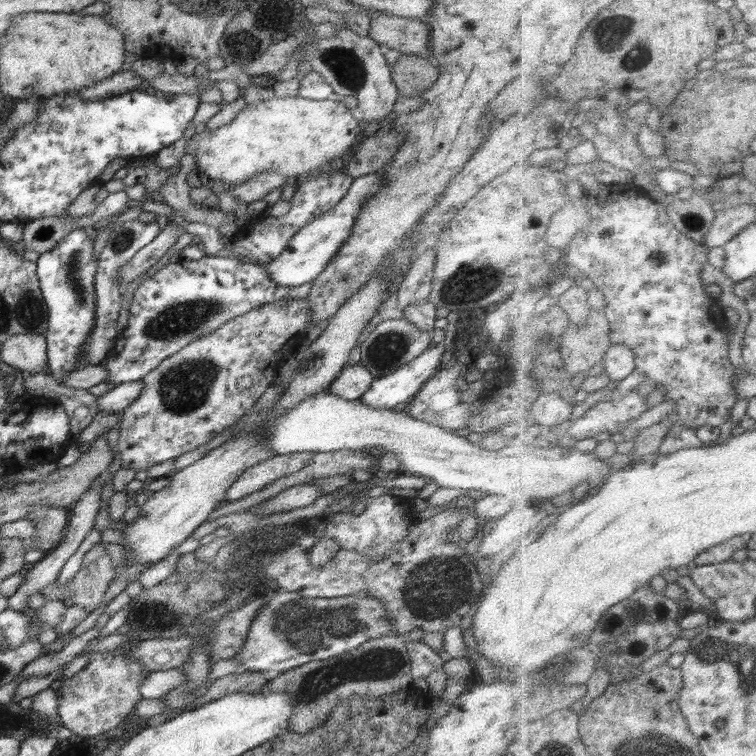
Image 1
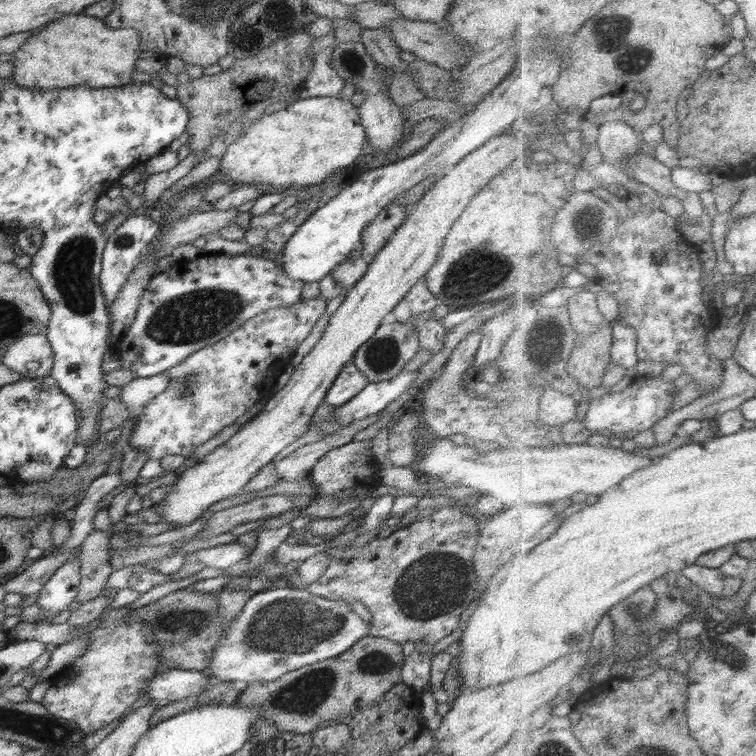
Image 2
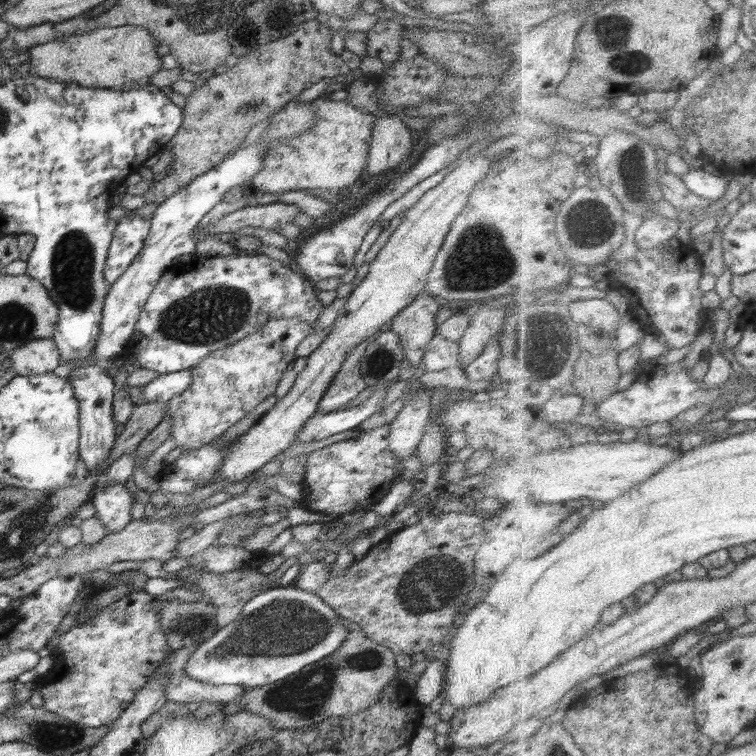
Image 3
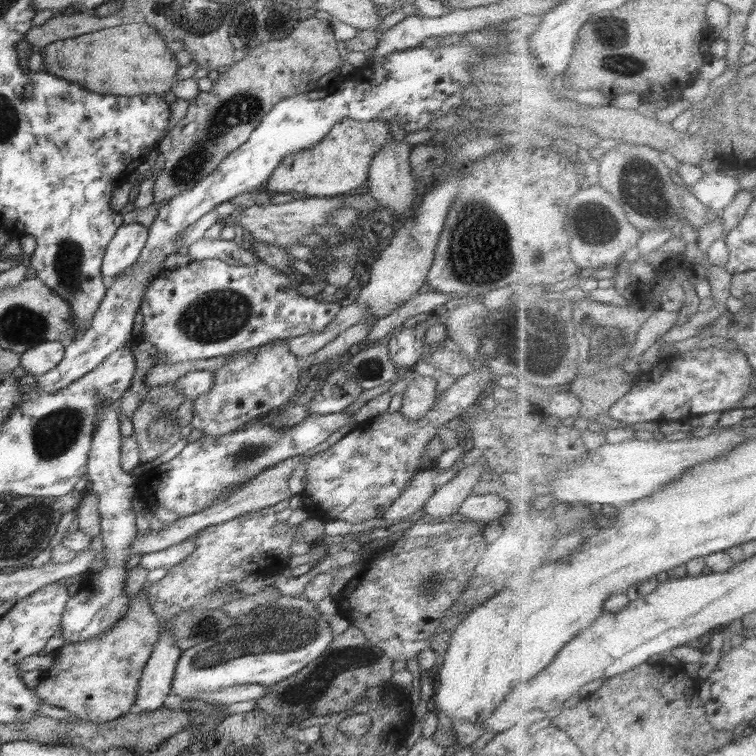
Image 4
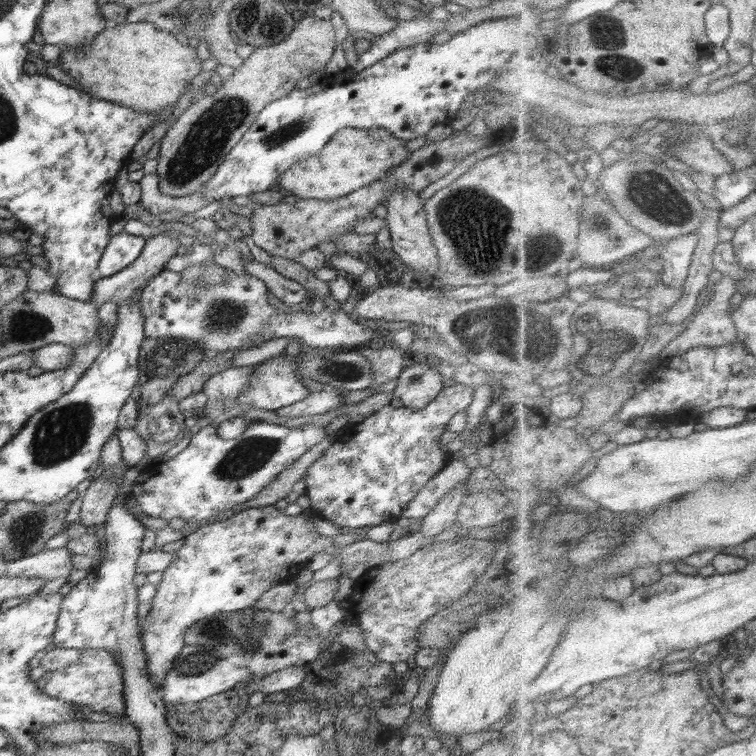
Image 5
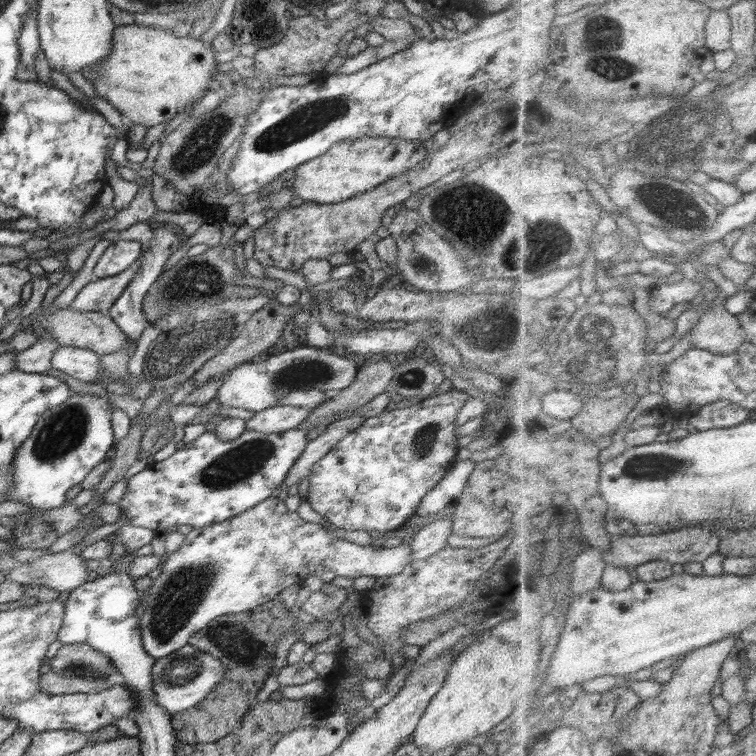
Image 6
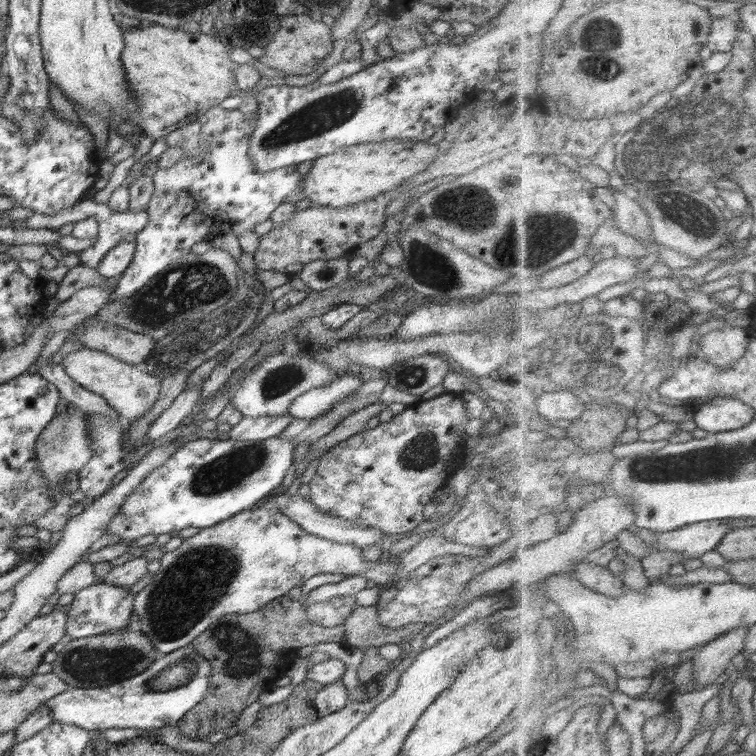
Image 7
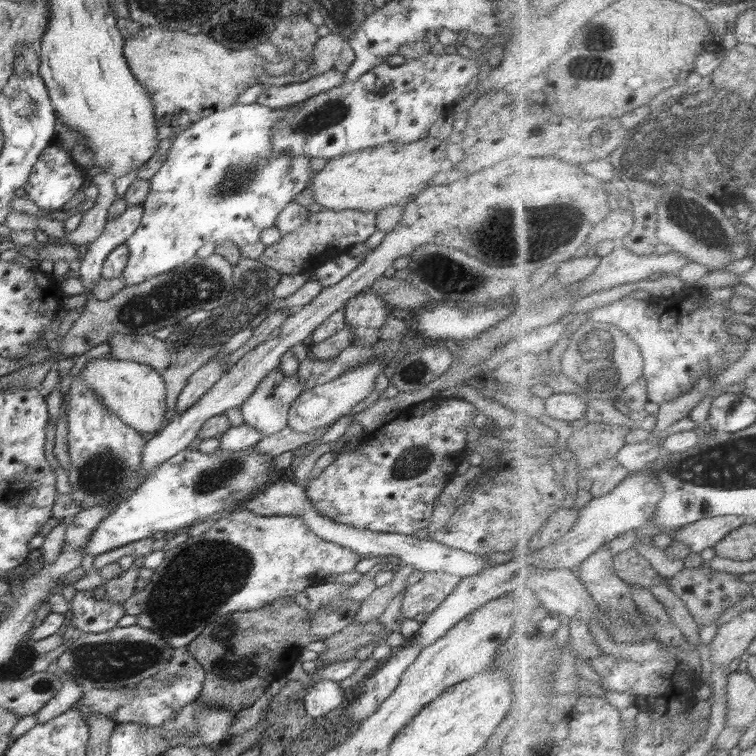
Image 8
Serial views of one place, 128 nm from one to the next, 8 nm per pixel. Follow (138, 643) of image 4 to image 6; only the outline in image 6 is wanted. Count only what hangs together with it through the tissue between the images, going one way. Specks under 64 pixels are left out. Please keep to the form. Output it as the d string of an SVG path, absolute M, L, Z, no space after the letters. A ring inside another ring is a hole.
M48 671L41 675L40 689L49 695L92 694L112 686L108 677L68 676Z

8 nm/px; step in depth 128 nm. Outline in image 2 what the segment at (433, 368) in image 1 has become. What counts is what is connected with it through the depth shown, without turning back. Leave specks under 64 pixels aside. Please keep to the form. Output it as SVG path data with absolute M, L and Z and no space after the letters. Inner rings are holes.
M421 368L410 371L402 370L390 380L369 382L354 398L336 407L334 410L334 415L338 417L336 421L346 426L354 420L382 413L390 402L408 392L408 388L416 382L420 372Z

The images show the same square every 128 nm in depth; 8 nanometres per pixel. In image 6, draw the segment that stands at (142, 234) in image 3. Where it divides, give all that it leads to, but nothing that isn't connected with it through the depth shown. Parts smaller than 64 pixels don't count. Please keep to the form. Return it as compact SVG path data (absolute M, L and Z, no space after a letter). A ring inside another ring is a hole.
M118 240L112 243L94 265L94 274L98 278L108 278L125 271L142 255L143 246L136 240Z

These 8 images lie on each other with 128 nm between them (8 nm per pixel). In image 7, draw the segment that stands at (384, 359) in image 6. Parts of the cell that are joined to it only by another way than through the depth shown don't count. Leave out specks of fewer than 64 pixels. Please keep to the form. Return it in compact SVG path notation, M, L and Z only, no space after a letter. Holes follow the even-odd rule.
M385 376L374 380L366 380L356 387L350 395L346 395L342 401L338 401L330 411L314 419L293 419L286 430L282 430L276 437L283 439L296 439L296 444L305 440L312 444L315 440L328 434L342 419L350 414L379 402L380 395L388 381Z

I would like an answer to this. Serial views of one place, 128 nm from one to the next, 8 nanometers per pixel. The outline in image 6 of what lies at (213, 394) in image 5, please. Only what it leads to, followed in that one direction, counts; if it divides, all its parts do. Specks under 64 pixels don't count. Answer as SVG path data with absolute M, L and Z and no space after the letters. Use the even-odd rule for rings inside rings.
M304 344L293 350L286 349L283 353L274 354L264 361L257 363L242 363L233 369L230 369L230 373L226 373L226 375L222 377L222 385L218 387L215 398L225 408L245 408L246 410L253 410L257 413L265 408L278 405L278 399L280 399L284 393L290 392L290 389L306 389L312 387L324 390L330 394L338 392L342 390L342 388L350 386L350 383L356 378L358 369L359 367L356 360L346 358L345 354L342 354L342 352L317 349Z

